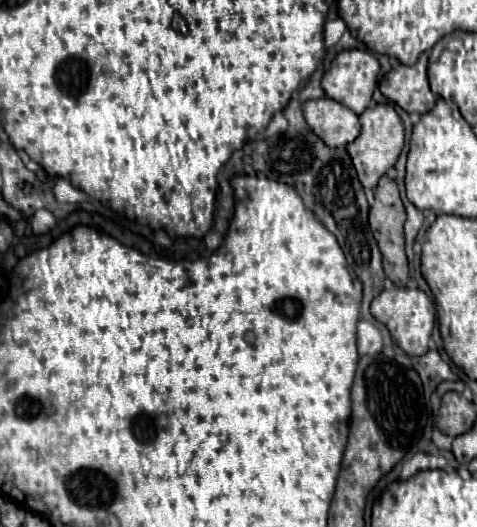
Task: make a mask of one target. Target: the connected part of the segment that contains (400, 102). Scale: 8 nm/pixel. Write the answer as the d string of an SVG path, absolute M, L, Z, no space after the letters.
M421 54L413 66L399 64L387 72L379 82L379 90L405 112L429 112L435 106L435 96L427 82L427 54Z

